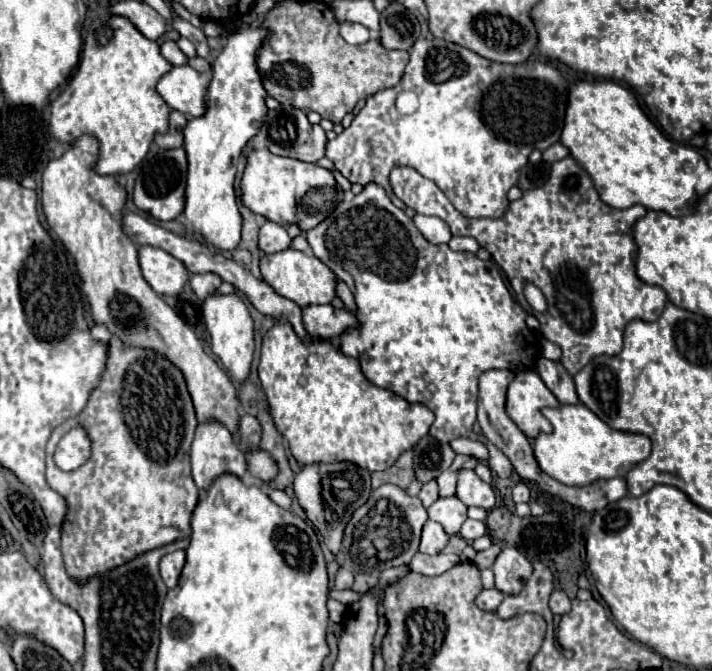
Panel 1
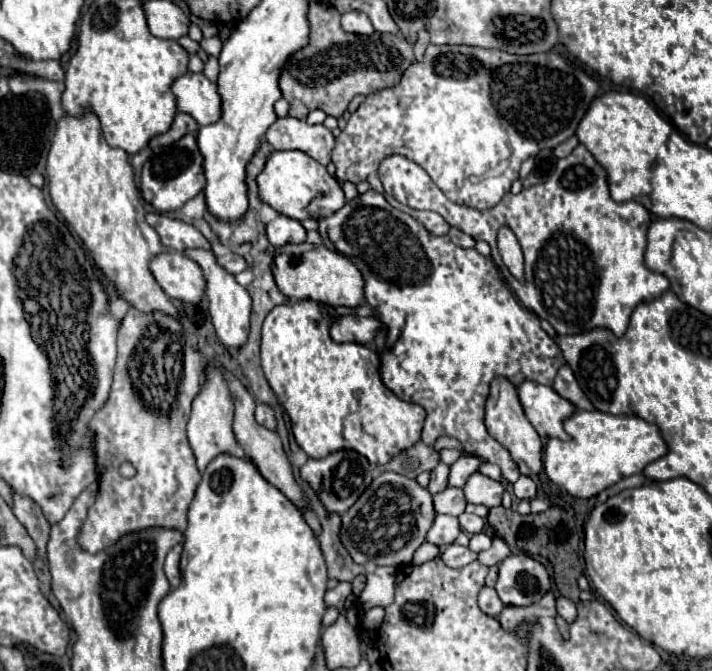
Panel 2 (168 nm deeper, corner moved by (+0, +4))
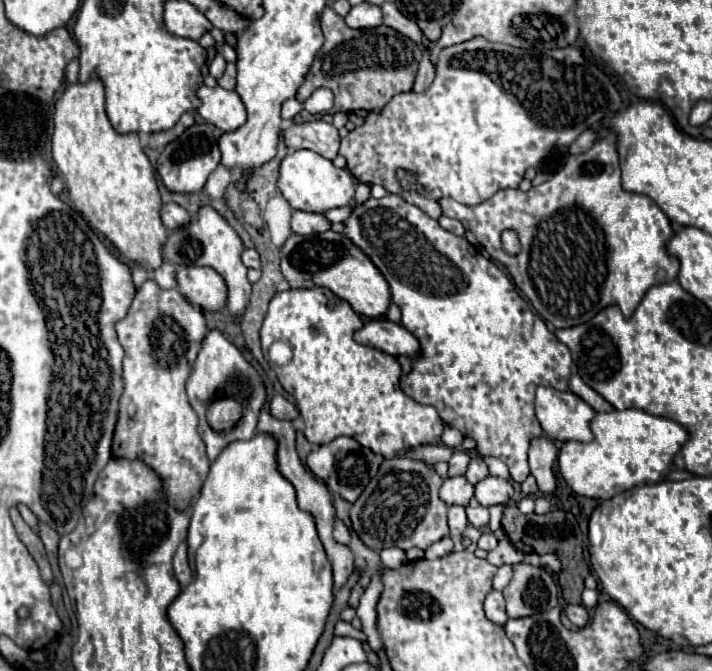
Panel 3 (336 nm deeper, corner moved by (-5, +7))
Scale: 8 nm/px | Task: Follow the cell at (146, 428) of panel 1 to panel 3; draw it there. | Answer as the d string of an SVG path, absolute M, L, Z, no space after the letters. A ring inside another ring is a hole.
M146 279L134 295L124 319L116 321L124 347L124 393L112 441L112 455L142 459L164 481L164 493L176 509L188 509L200 493L210 461L198 435L198 417L186 397L186 379L208 333L202 311L194 309L178 289L160 289Z

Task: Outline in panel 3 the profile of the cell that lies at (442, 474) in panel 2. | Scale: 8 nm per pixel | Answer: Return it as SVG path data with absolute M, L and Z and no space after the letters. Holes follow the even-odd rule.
M456 449L454 455L452 455L452 459L448 461L448 465L450 465L448 475L450 475L450 477L454 477L454 475L464 475L466 469L468 469L468 463L470 463L470 455L468 455L466 451Z

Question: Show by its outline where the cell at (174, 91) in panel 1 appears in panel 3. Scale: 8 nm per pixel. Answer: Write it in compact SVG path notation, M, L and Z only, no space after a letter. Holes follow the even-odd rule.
M206 87L198 89L198 97L202 101L198 113L204 121L216 125L220 131L230 133L246 123L246 109L236 91L226 91L222 87Z

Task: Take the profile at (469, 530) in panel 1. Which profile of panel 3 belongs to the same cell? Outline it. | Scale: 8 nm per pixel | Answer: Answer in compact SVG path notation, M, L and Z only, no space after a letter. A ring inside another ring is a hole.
M478 505L478 507L466 507L466 515L468 515L468 521L478 527L478 529L484 529L488 525L488 519L490 519L490 513L486 507Z

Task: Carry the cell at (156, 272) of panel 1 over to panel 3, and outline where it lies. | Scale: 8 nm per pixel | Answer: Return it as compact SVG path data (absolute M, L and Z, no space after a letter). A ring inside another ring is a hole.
M178 267L178 291L204 311L220 311L226 307L228 287L224 279L210 267Z

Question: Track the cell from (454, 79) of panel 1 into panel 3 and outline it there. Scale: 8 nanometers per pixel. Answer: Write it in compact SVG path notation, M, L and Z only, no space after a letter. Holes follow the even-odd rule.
M474 37L460 45L446 47L440 53L436 79L426 93L400 93L392 97L380 115L370 113L362 127L356 127L342 139L340 155L348 159L348 169L358 181L370 185L378 183L389 193L396 193L408 203L414 203L432 219L438 219L442 215L438 203L442 197L452 197L464 205L478 205L500 189L518 187L524 179L524 171L528 167L536 167L548 151L556 147L556 143L564 147L572 145L584 129L602 123L608 115L618 113L620 109L624 109L624 105L610 77L600 67L596 69L594 63L586 61L576 47L532 51ZM504 77L514 77L518 91L504 87ZM398 169L416 175L422 191L404 189L396 177Z

